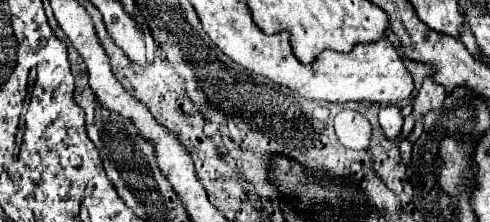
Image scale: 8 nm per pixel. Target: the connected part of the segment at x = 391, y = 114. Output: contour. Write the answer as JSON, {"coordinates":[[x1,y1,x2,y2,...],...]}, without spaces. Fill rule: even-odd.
{"coordinates":[[386,106,380,110,380,116,384,116,384,136,386,138,396,138,402,130,402,116,400,116,400,108,396,106]]}

